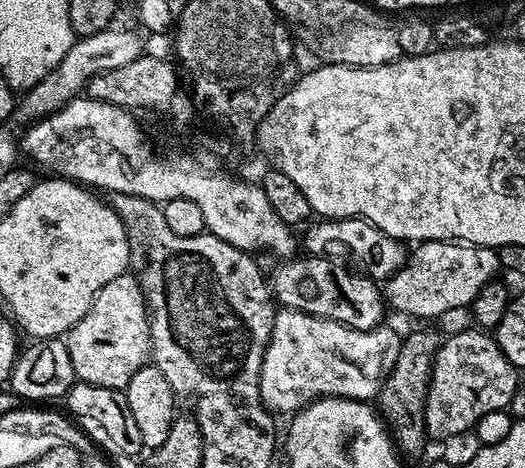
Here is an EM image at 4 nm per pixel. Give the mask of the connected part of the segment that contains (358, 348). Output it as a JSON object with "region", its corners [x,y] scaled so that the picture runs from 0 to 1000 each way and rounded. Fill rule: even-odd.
{"region":[[[552,658],[530,665],[520,679],[520,703],[497,784],[499,863],[522,885],[558,885],[613,846],[709,857],[752,782],[768,724],[766,712],[733,699],[678,709],[659,692]]]}

